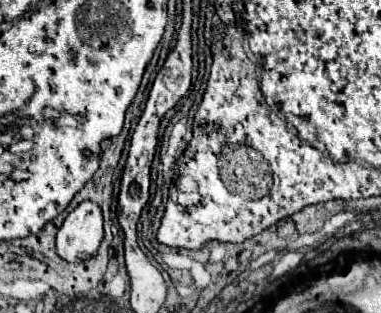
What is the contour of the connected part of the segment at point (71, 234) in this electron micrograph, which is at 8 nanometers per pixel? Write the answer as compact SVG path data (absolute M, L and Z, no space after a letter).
M81 202L57 232L57 254L67 262L93 256L103 240L103 216L95 202Z

